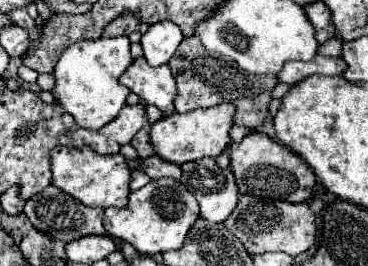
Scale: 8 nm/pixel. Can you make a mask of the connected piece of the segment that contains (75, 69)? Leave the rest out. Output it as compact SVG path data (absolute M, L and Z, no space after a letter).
M124 35L100 37L94 41L78 41L62 53L52 71L56 79L52 95L56 103L62 105L78 121L78 125L86 129L100 129L110 123L126 105L126 97L130 91L120 85L118 77L128 69L130 63L130 41Z

